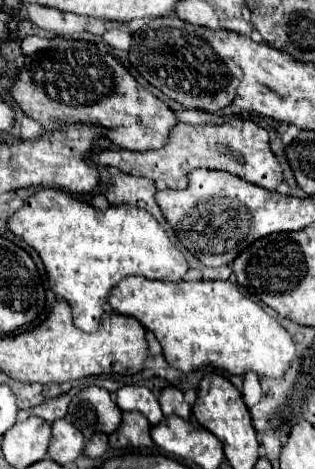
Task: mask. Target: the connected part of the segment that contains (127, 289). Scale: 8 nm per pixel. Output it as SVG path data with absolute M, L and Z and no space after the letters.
M123 277L107 301L117 313L133 315L145 329L153 331L163 347L165 361L183 373L211 365L235 375L255 371L279 377L295 355L291 335L229 281L165 283L147 281L145 277Z

